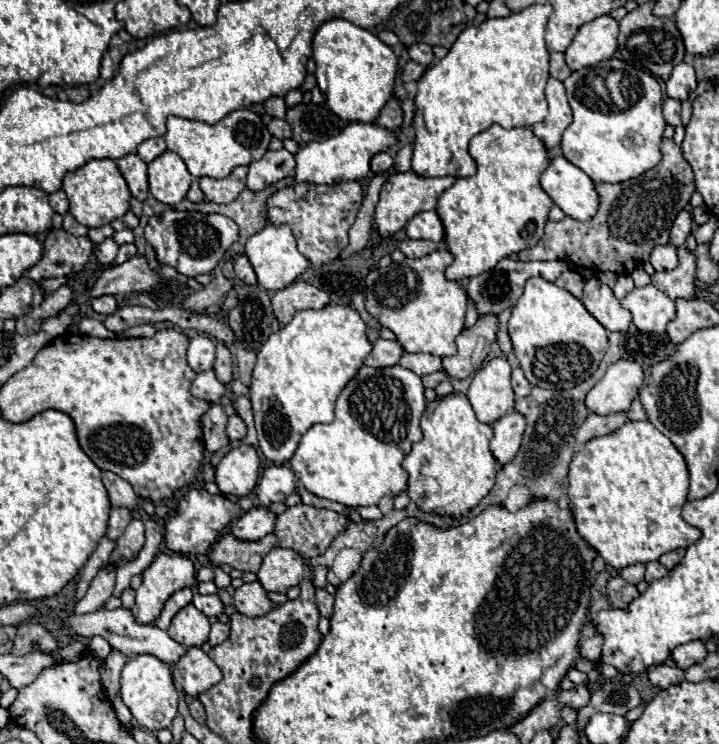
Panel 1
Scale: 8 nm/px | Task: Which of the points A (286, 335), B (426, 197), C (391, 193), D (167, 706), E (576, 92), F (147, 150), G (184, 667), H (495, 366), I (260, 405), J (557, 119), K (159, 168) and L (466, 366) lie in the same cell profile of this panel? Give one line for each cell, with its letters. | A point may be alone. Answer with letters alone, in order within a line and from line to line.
A I
B C
D
E
F
G
H
J
K
L

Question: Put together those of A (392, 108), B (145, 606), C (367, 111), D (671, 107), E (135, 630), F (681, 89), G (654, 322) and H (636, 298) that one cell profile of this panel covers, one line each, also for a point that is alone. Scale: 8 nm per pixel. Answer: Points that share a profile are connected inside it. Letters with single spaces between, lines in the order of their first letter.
A
B
C
D
E
F
G H

